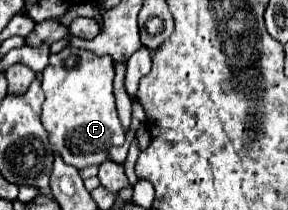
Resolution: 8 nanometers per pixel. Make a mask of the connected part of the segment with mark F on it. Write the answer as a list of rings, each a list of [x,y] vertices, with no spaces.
[[[65,47],[57,55],[51,55],[49,65],[43,71],[43,127],[63,161],[77,169],[103,163],[111,147],[121,147],[125,143],[125,133],[115,107],[113,77],[115,65],[111,57],[99,57],[87,49],[75,47]]]

